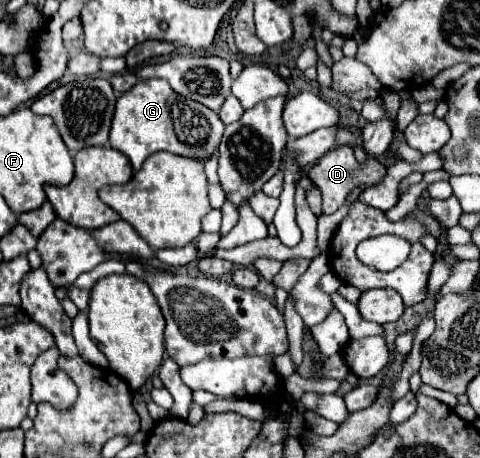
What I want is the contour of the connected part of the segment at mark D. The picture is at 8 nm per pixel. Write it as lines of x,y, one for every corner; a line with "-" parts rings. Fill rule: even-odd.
339,146
335,150
331,150
331,154
325,154
323,158
319,158
319,162
313,164
311,170
309,170
309,176
317,182
317,186
323,192
323,212
325,214
333,214
355,188
375,186
383,180
385,174
387,174
385,164
381,164
377,160
373,160
371,164
359,164
355,160
351,146

